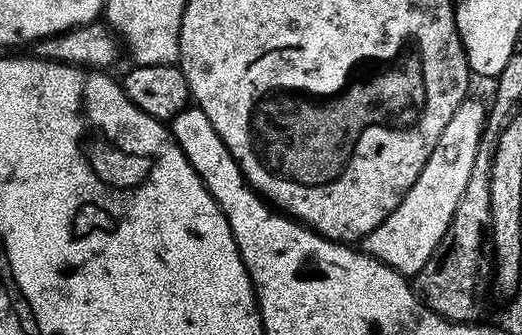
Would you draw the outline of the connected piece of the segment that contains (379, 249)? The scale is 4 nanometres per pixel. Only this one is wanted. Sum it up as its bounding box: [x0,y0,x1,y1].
[361,100,487,276]

